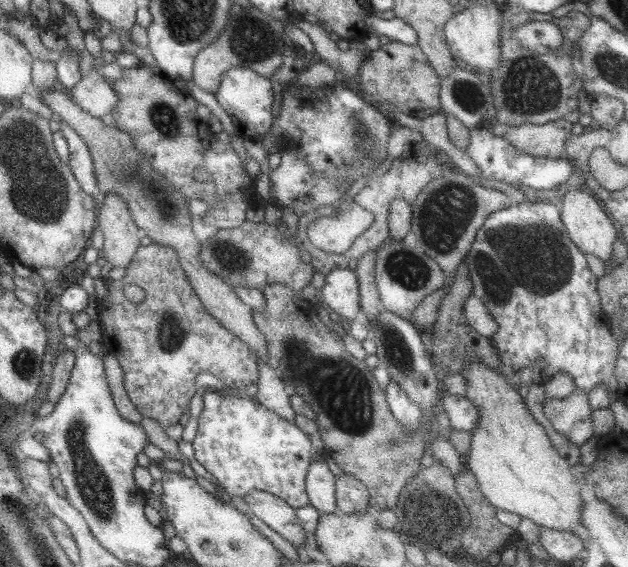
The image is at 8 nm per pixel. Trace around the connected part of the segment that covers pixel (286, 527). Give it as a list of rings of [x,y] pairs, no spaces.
[[[251,491],[242,497],[251,513],[267,527],[282,536],[293,547],[305,546],[305,534],[297,521],[295,509],[277,496],[263,491]]]

